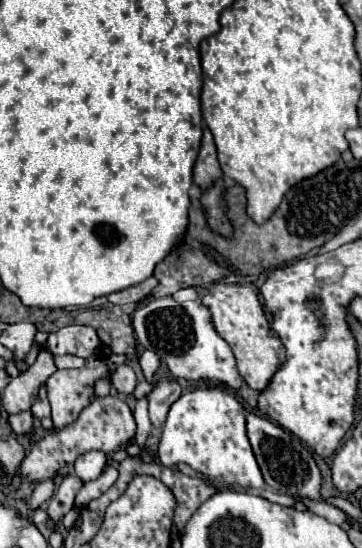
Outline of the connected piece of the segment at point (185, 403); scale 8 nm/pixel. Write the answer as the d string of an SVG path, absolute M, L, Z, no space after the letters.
M196 389L186 395L182 395L168 413L168 419L162 429L162 439L158 447L158 457L164 467L174 467L178 463L190 465L194 471L206 475L216 489L228 487L228 485L240 485L240 487L252 487L252 489L264 489L264 479L260 473L260 467L256 463L256 457L252 453L248 435L246 435L246 411L236 401L234 395L222 391L222 389Z

